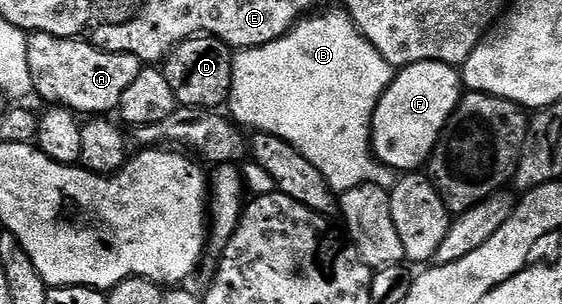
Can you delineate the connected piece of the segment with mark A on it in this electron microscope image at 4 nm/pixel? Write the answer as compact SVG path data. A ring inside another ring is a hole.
M32 32L27 38L31 87L51 106L69 108L76 114L111 114L118 109L121 94L137 78L141 61L133 54L106 52L86 40Z

